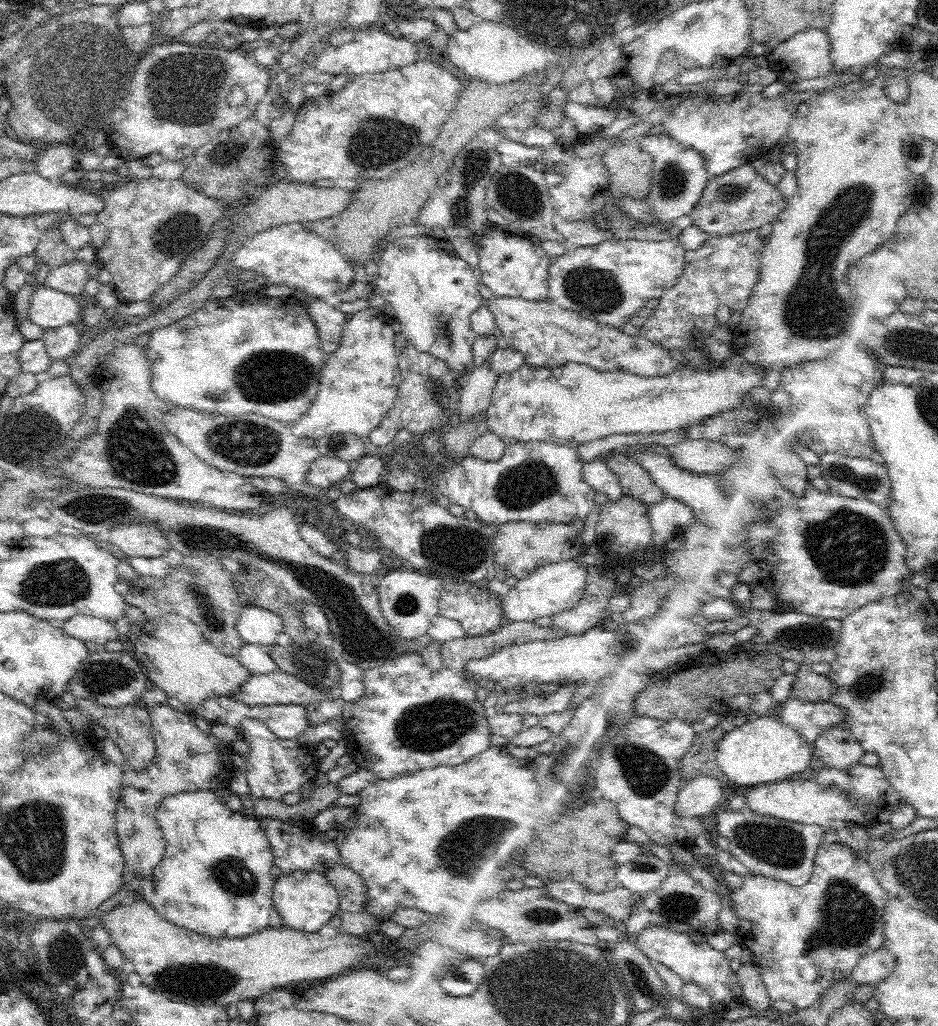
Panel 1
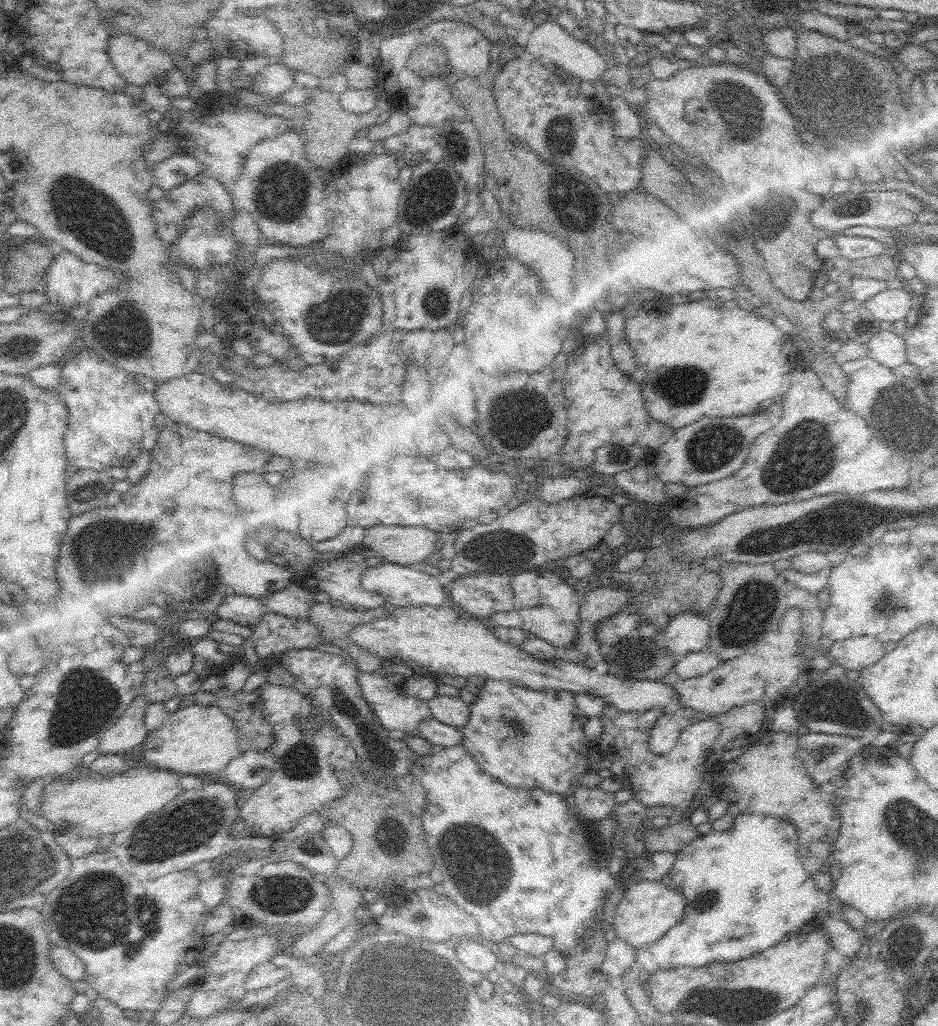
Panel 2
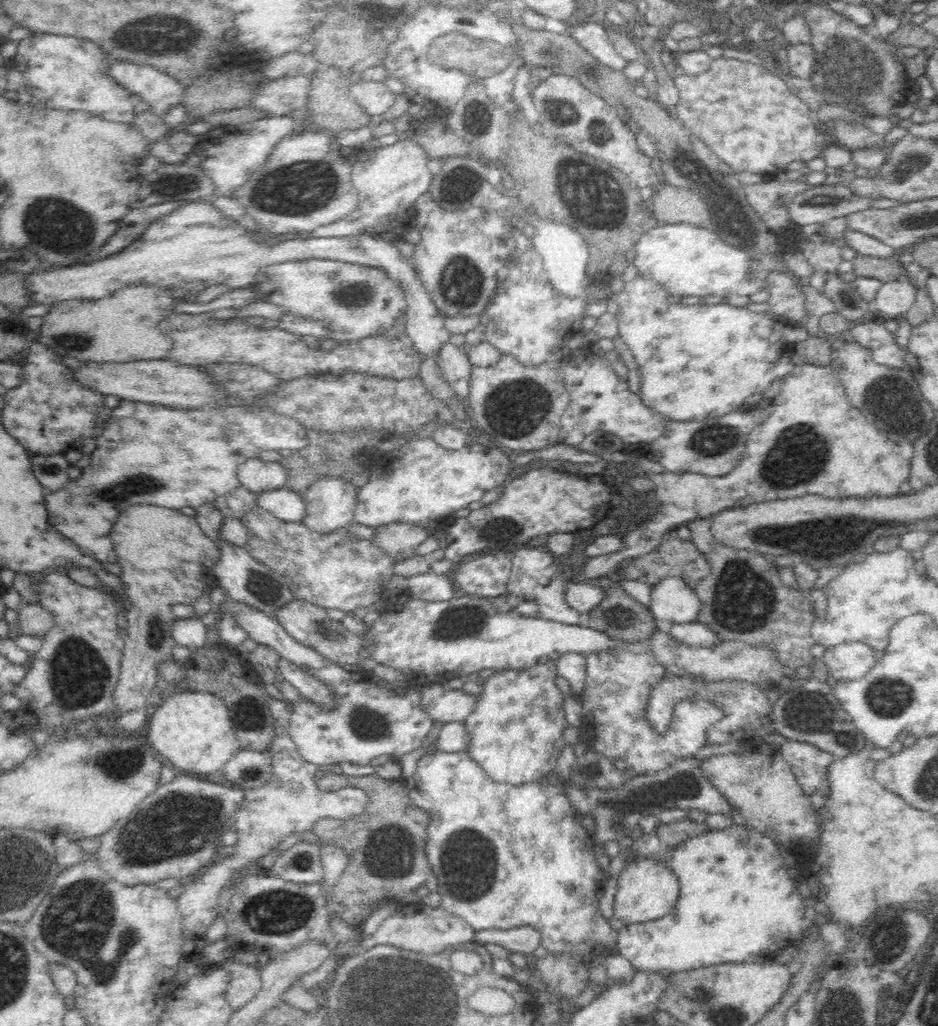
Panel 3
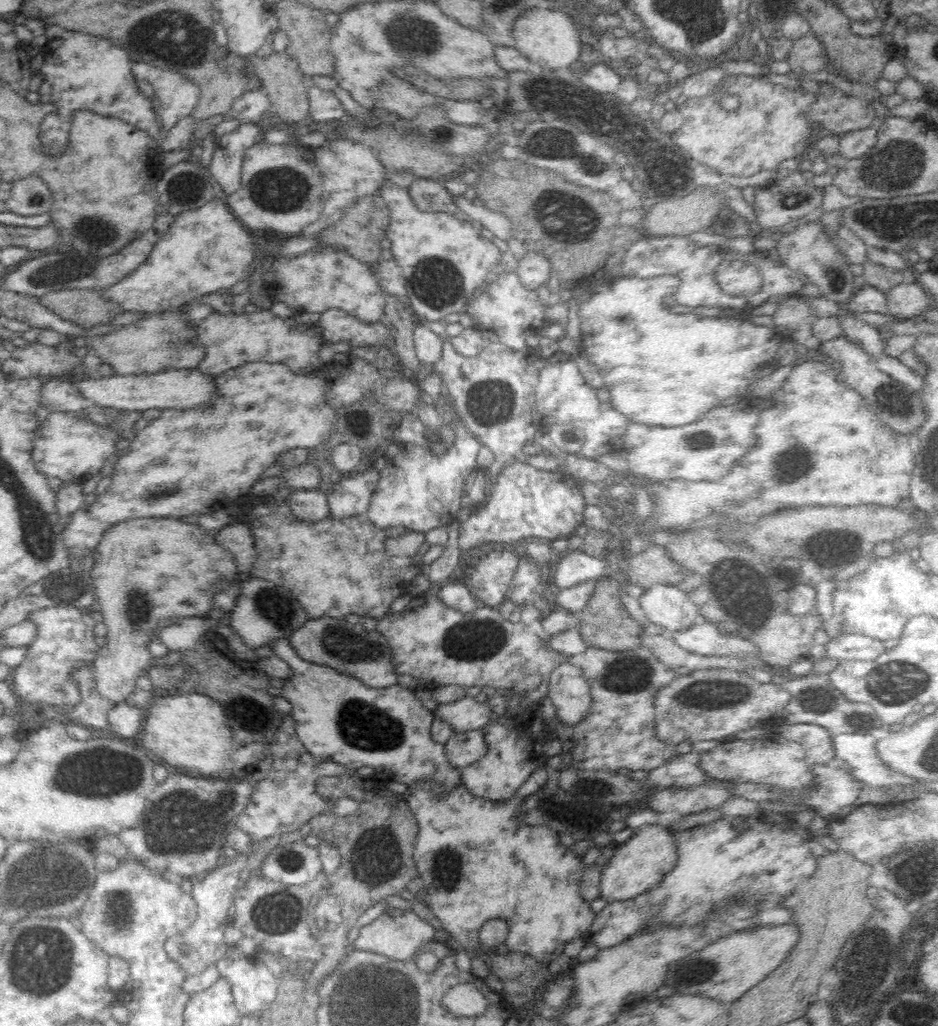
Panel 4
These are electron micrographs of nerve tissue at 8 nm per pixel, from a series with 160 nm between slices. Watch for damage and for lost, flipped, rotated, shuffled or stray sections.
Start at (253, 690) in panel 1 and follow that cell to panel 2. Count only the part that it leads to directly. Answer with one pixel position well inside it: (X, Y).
(427, 639)

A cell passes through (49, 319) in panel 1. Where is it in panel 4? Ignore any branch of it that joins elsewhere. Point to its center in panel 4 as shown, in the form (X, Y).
(907, 300)

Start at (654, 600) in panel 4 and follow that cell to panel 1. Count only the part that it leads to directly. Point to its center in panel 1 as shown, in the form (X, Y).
(258, 627)

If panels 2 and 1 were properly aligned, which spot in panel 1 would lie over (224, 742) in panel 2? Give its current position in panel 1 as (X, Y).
(725, 755)

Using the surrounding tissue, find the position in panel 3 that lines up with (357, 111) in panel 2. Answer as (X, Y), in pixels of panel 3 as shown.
(377, 104)

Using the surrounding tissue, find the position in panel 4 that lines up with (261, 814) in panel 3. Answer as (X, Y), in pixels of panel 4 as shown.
(260, 817)

